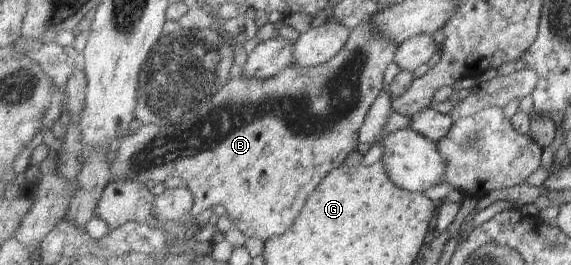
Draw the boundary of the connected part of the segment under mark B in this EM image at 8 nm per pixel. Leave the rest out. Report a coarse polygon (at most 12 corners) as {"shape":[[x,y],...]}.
{"shape":[[363,20],[325,64],[230,79],[123,138],[112,179],[177,176],[281,236],[357,151],[400,44]]}

